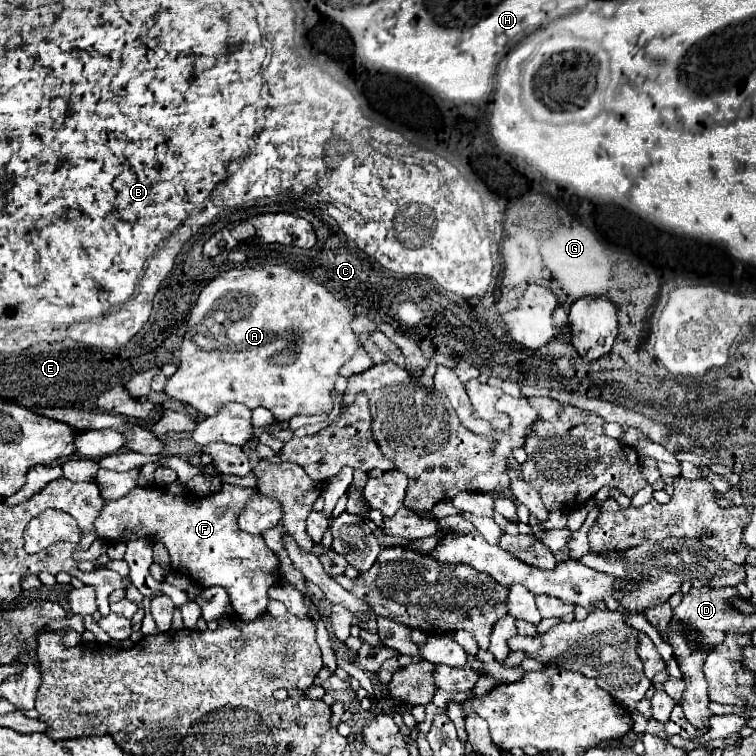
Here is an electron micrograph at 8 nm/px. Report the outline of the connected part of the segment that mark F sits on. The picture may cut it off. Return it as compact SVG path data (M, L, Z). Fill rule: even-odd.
M230 483L224 485L222 493L212 493L202 499L192 495L174 497L164 489L136 487L118 501L106 501L96 521L96 533L110 543L160 537L170 553L174 571L188 575L192 583L202 587L224 587L230 595L234 613L246 621L254 621L254 617L266 613L270 601L266 593L268 587L278 583L278 559L274 551L268 549L262 535L250 535L238 529L236 517L250 497L250 487Z

